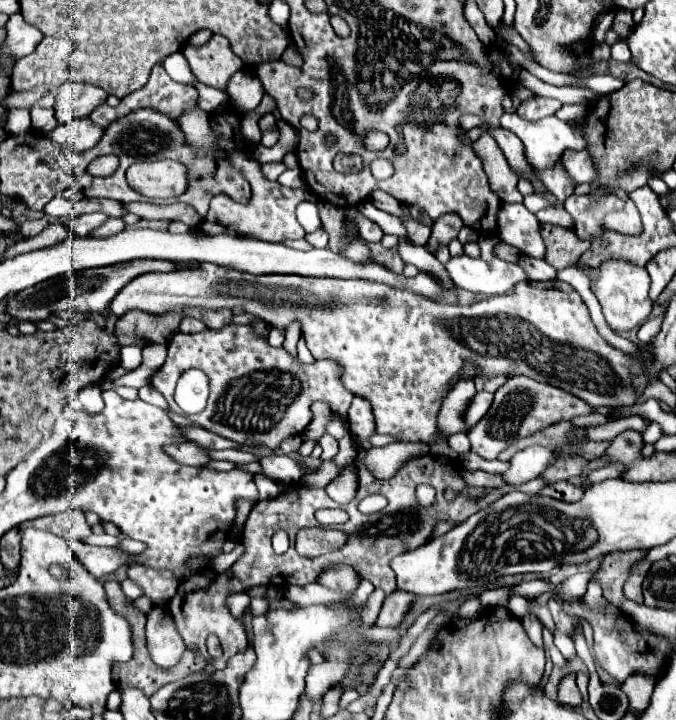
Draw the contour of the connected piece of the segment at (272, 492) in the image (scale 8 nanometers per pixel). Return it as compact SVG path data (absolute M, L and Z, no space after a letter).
M256 475L256 487L260 489L258 499L270 499L270 497L276 497L280 493L280 485L264 475Z

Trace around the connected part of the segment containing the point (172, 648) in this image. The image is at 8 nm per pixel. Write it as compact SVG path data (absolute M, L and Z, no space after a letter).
M154 607L148 613L146 625L146 645L154 663L178 663L174 657L184 653L184 641L178 635L168 611L164 607Z

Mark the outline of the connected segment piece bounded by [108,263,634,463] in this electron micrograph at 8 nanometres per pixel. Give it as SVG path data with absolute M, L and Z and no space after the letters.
M202 263L198 269L190 269L190 271L170 271L170 273L144 273L144 275L138 275L136 279L132 279L108 305L108 309L120 317L124 315L126 311L132 311L132 309L142 309L142 311L148 311L148 313L164 313L166 309L170 307L176 307L176 305L196 305L196 307L206 307L206 309L232 309L232 311L244 311L244 313L250 313L250 315L256 315L260 317L262 321L266 321L270 327L274 329L282 329L286 331L288 325L292 321L298 321L300 323L300 329L302 329L302 335L306 339L306 347L310 349L310 353L314 355L314 359L334 359L334 361L340 361L342 367L344 367L344 373L342 373L342 381L344 385L358 397L364 397L372 403L372 411L374 411L374 417L376 417L376 433L382 433L382 435L392 435L392 437L398 437L402 441L418 441L418 443L426 443L430 445L430 455L436 457L438 461L446 463L446 461L458 461L458 455L454 453L454 449L450 449L448 445L448 439L440 437L440 427L438 427L438 413L440 413L440 407L442 407L442 401L446 399L446 395L450 393L452 389L452 381L462 381L460 373L464 369L464 365L468 361L474 361L478 367L480 367L480 373L476 375L486 375L486 377L494 377L494 375L504 375L504 377L512 377L512 375L526 375L526 377L532 377L540 383L550 383L554 387L560 387L576 397L580 397L582 401L586 401L590 407L604 407L604 405L610 405L610 403L620 403L620 399L626 399L624 403L630 403L630 399L634 397L634 391L630 391L630 383L626 387L626 365L630 363L630 355L614 349L604 337L600 337L596 325L592 323L592 317L588 313L588 307L584 303L584 299L564 281L546 281L546 283L534 283L534 281L520 281L516 283L516 287L512 289L512 293L504 293L504 295L496 295L496 297L490 297L490 299L482 299L482 301L476 301L472 305L444 305L444 303L436 303L432 299L426 299L426 297L420 297L420 295L410 295L408 291L398 291L394 287L386 287L382 283L370 283L370 281L358 281L358 279L328 279L328 277L302 277L302 275L248 275L244 271L238 271L238 269L230 269L230 267L224 267L224 265L216 265L216 263Z

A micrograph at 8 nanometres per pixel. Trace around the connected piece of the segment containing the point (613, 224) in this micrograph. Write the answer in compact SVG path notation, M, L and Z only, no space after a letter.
M628 201L622 211L608 213L608 215L604 217L604 225L606 225L608 229L626 231L626 233L638 233L638 231L642 231L640 215L638 215L638 209L636 209L636 205L634 205L632 201Z

